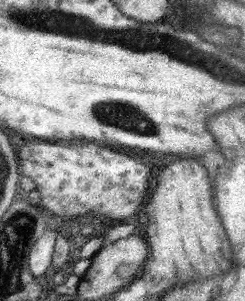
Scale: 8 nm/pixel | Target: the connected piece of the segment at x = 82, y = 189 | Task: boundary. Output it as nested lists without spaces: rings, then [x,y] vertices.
[[[31,141],[31,143],[25,143],[25,145],[21,145],[19,150],[16,152],[18,158],[18,169],[21,176],[29,177],[31,181],[35,184],[34,189],[39,192],[40,200],[37,202],[37,206],[39,206],[42,210],[45,210],[50,216],[57,217],[61,222],[71,221],[71,223],[76,223],[78,219],[85,215],[86,213],[97,213],[97,215],[103,215],[103,217],[107,217],[107,219],[123,219],[125,217],[129,217],[137,212],[138,208],[141,208],[144,203],[144,199],[149,195],[149,186],[151,185],[151,181],[153,181],[153,175],[155,173],[154,169],[150,166],[146,166],[145,164],[136,161],[135,159],[127,156],[126,154],[115,152],[115,150],[110,150],[104,147],[100,147],[94,145],[89,142],[83,142],[75,145],[72,144],[70,146],[56,145],[53,142],[45,142],[45,141]]]

